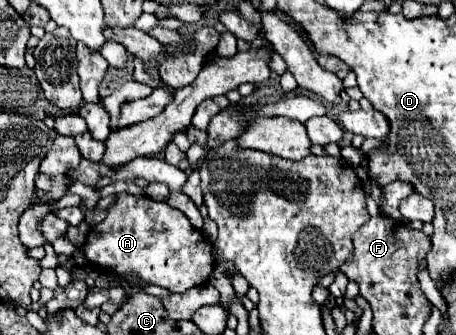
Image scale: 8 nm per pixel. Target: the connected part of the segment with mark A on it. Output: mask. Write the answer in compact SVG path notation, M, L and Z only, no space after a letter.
M127 192L117 194L115 202L107 208L105 220L91 228L83 246L83 256L89 264L99 266L101 272L113 272L119 278L139 278L141 282L151 282L171 292L187 292L193 286L205 284L211 276L211 270L215 268L211 244L199 230L191 226L183 212L171 208L167 202L157 202L149 196L135 196Z

